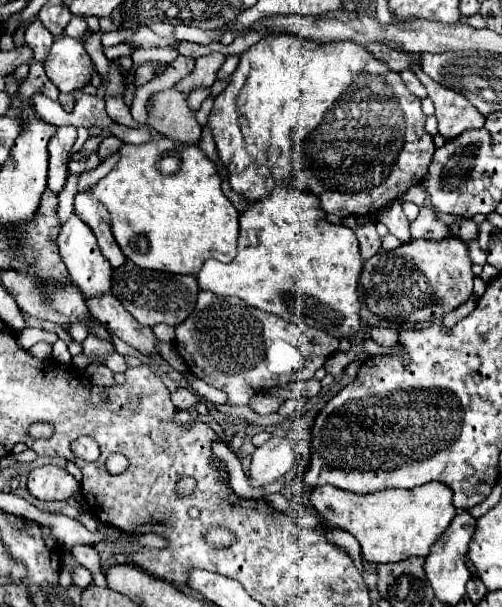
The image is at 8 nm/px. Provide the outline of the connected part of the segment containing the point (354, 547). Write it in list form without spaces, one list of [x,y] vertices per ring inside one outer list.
[[[332,529],[332,533],[330,533],[330,539],[338,545],[342,545],[346,551],[350,551],[350,555],[352,555],[352,559],[354,559],[354,563],[356,563],[356,567],[362,574],[367,573],[367,569],[365,567],[365,561],[362,559],[362,555],[360,555],[360,543],[348,533],[348,531],[342,531],[342,529]]]

